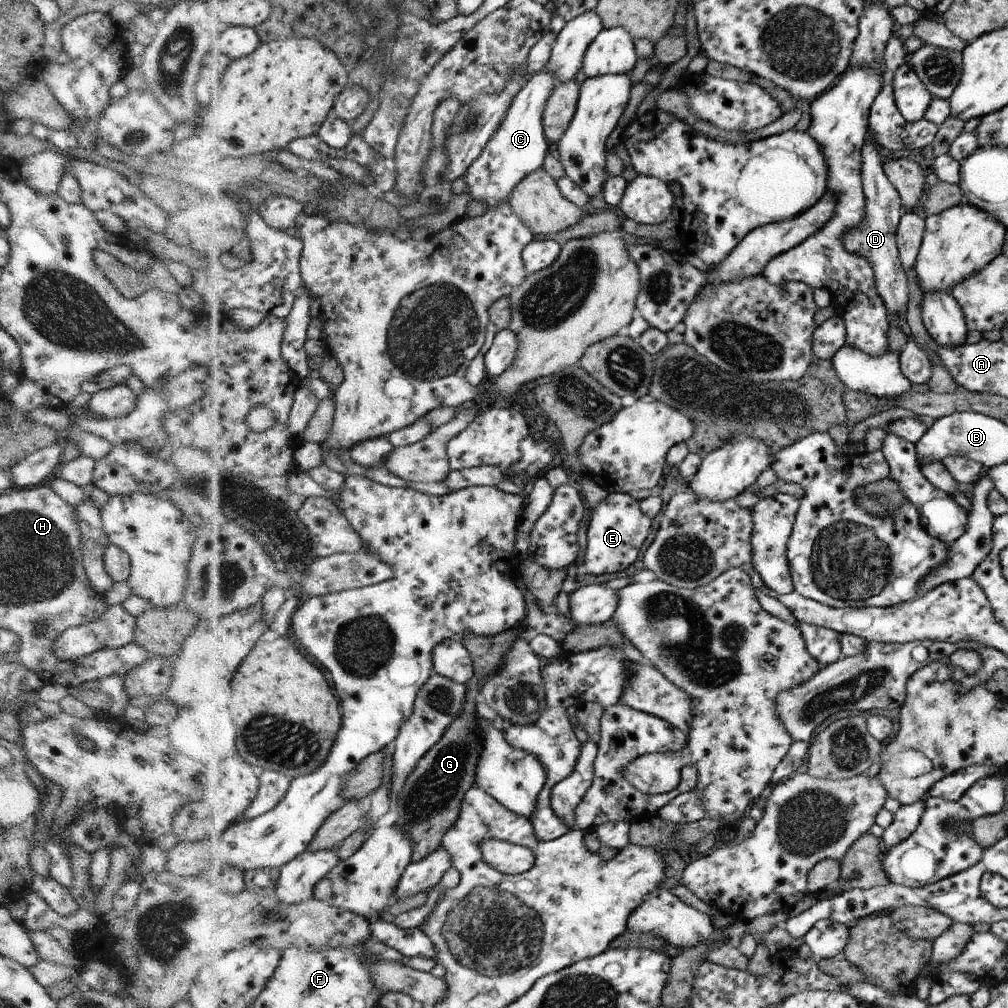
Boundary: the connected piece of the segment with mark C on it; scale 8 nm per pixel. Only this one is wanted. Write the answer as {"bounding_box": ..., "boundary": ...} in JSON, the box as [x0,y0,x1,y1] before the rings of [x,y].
{"bounding_box":[465,69,559,209],"boundary":[[[550,69],[534,73],[526,85],[514,96],[505,119],[496,134],[487,144],[480,158],[465,173],[470,197],[485,202],[491,209],[502,200],[508,201],[513,189],[526,176],[538,171],[545,164],[549,153],[549,142],[545,138],[544,115],[550,96],[559,82],[557,74]]]}

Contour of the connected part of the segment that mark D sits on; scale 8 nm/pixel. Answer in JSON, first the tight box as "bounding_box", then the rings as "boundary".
{"bounding_box":[844,140,909,326],"boundary":[[[866,140],[863,148],[864,170],[861,172],[861,184],[864,186],[865,219],[858,227],[845,233],[844,246],[850,253],[863,257],[872,265],[877,280],[877,290],[889,309],[890,317],[900,326],[898,314],[906,314],[909,303],[907,275],[902,267],[897,248],[896,234],[900,218],[906,214],[896,188],[890,183],[880,161],[883,151],[874,144],[874,140]]]}

